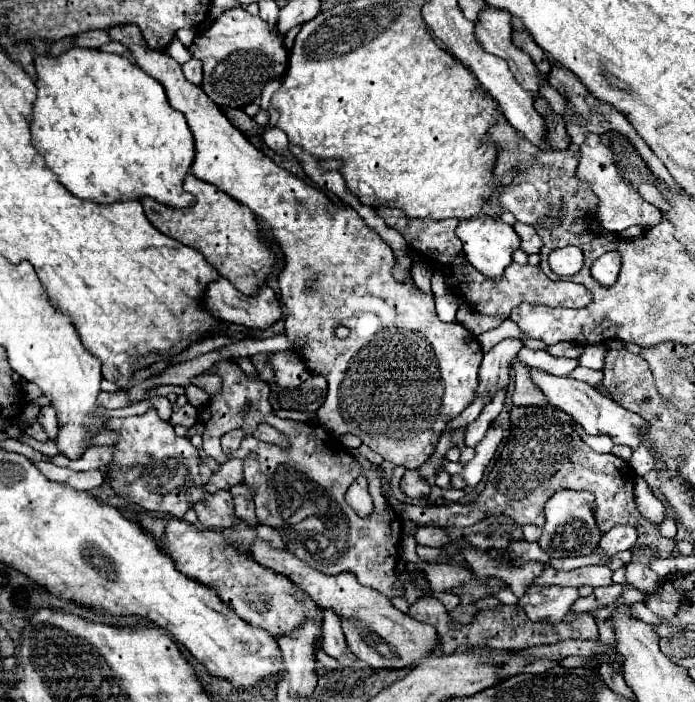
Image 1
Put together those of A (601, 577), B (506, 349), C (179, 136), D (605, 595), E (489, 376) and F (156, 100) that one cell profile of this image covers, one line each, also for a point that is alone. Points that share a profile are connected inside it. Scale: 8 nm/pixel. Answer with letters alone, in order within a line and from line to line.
A
B E
C F
D

